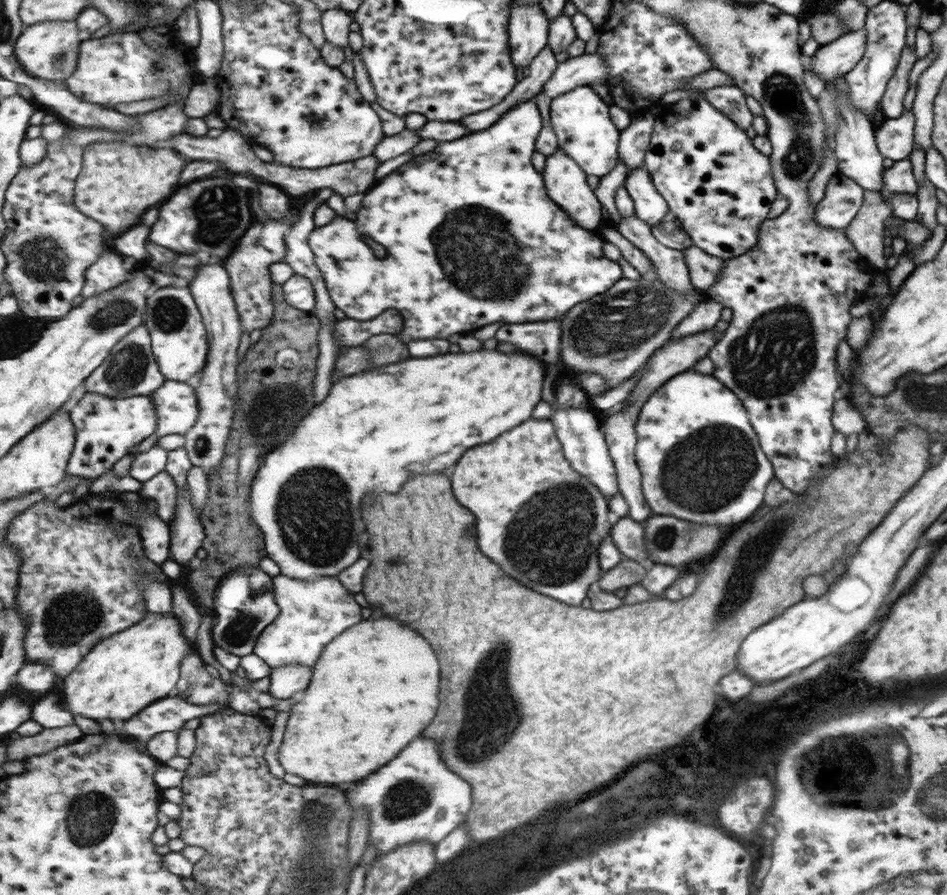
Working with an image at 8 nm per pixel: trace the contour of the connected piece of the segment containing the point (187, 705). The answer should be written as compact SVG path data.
M169 696L150 704L139 716L127 720L125 732L129 732L131 738L141 740L147 745L155 735L167 731L178 732L185 726L185 722L225 708L228 708L227 704L199 706L179 696Z

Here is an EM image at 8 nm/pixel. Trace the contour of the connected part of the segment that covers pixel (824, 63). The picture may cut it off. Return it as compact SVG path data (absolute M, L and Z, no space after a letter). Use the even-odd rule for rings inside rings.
M859 28L821 45L807 58L807 65L823 82L849 72L865 52L866 32Z

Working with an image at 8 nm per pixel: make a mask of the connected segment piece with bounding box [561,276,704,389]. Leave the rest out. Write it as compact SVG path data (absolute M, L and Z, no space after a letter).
M648 276L636 280L621 277L601 296L577 304L573 312L563 315L563 373L597 374L608 389L617 388L643 368L649 357L668 340L672 328L703 299L700 290L676 293Z

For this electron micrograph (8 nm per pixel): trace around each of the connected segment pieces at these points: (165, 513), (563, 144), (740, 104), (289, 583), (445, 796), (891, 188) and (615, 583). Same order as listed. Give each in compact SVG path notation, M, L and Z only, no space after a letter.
M165 470L144 483L139 494L143 498L159 501L158 516L170 524L176 517L178 508L178 486L170 472Z
M578 86L551 100L550 120L555 127L561 150L566 152L585 173L597 178L605 176L618 160L620 130L615 128L608 113L608 104L589 87Z
M731 85L704 89L704 99L741 128L749 128L751 114L745 108L745 98L740 88Z
M279 574L274 585L280 615L263 630L253 652L272 668L293 663L314 667L329 643L363 620L363 607L355 602L354 593L347 590L336 576L320 576L306 581Z
M431 738L413 740L413 744L409 744L409 748L401 752L401 756L391 760L385 768L381 768L373 776L365 778L361 790L357 788L347 794L349 794L348 801L354 808L355 815L361 807L371 811L369 842L378 850L378 856L415 841L429 841L434 845L440 843L450 832L465 823L474 803L471 784L448 767L440 751L440 744Z
M907 159L897 160L891 167L883 170L883 188L880 195L885 198L890 194L916 194L916 178Z
M628 559L619 561L613 568L604 571L604 574L597 579L599 588L611 593L618 588L625 588L637 584L646 573L647 564Z

